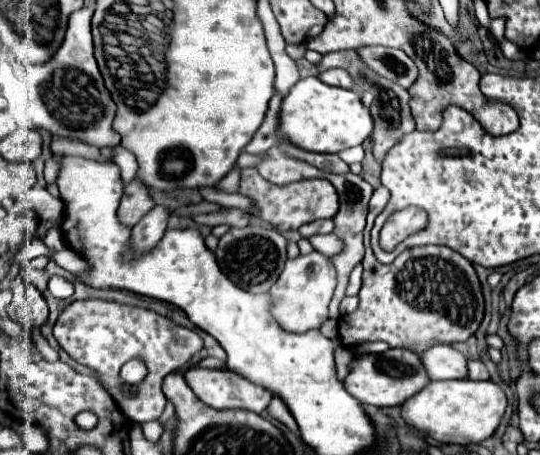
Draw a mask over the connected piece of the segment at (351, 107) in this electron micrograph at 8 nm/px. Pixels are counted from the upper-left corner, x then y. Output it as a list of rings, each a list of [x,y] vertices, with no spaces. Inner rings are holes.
[[[310,76],[300,80],[282,102],[280,110],[280,134],[292,144],[312,150],[312,152],[340,152],[352,148],[370,138],[374,122],[370,110],[362,104],[360,94],[346,88],[336,88],[322,84],[318,78]]]

